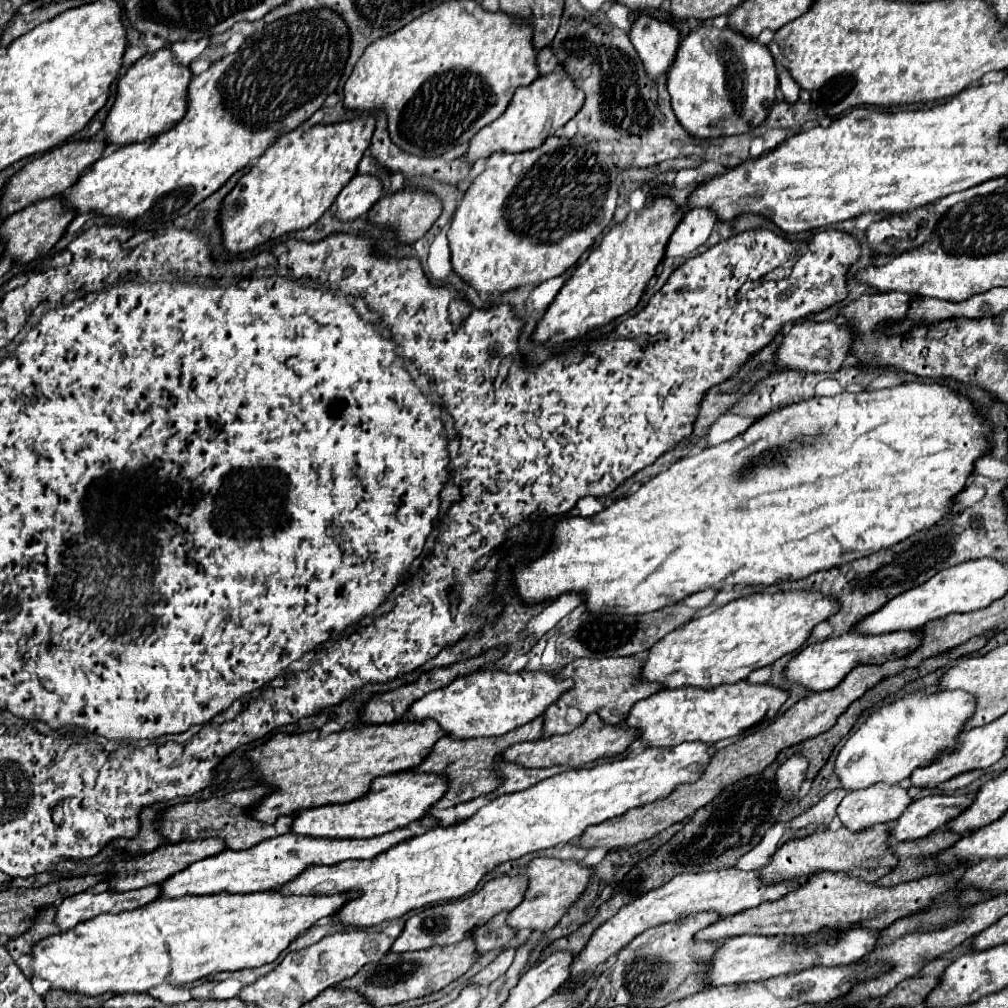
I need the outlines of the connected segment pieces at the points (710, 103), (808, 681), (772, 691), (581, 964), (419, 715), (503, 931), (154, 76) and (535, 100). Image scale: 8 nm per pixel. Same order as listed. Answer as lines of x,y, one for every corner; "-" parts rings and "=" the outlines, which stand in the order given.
701,24
691,30
681,38
675,60
667,70
667,88
671,94
673,112
677,114
681,126
685,126
685,130
697,138
731,136
757,128
763,122
769,106
775,102
777,84
777,68
769,48
759,44
755,38
749,38
727,26
715,28
711,24
=
897,630
889,634
857,634
857,632
847,632
837,638
827,638
825,642
809,644
805,650
801,650
787,666
785,676
789,680
795,680
803,686
807,686
813,692
829,690
835,688
837,684
843,682
843,678
857,666
863,664
885,664
887,660
903,658
911,652
915,652
921,646
921,630
=
735,682
709,690
693,686
683,686
677,690
667,688
637,702
629,712
629,720
625,720
625,724
629,728
637,728
641,732
641,740
649,742
649,746
655,748
671,748
681,742
715,744
719,740
739,736
751,726
759,724
767,712
777,712
787,698
789,692
773,684
=
729,868
729,870
715,870
715,872
699,872
699,874
679,874
677,878
673,878
671,882
667,882
661,888
649,890
647,894
639,896
637,900
633,900
631,904
625,904
611,920
607,920
589,940
589,944
581,950
581,954
575,958
575,962
571,964
571,976
573,974
581,974
581,970
589,970
589,966
603,966
607,964
607,960
611,956
615,956
623,946
627,946
627,942
633,940
633,936
645,932
647,928
665,924
665,922
677,922
689,914
695,912
707,912
707,910
715,910
721,916
731,916
731,914
739,914
745,912
749,908
755,908
763,902
775,902
783,896
787,896
789,892
797,890
797,886
805,884
809,880
809,876
805,880
787,880
787,882
775,882
775,884
767,884
761,880
757,870
751,872
743,872
739,868
=
479,670
469,676
453,680
447,688
425,694
417,700
409,714
415,720
433,718
453,738
479,738
479,736
503,736
537,716
541,716
551,704
555,704
565,692
573,688
571,678
559,678
545,672
503,672
503,670
=
505,910
501,914
493,916
485,926
481,926
481,928
475,930
473,940
477,942
477,950
481,954
507,946
509,940
517,934
517,930
513,930
511,926
507,926
507,916
509,916
509,912
=
169,48
147,52
139,58
123,78
119,78
119,90
113,108
109,110
103,130
109,144
133,144
171,130
187,110
187,88
191,82
191,68
173,60
=
561,66
553,72
539,76
529,86
521,86
513,100
509,102
509,108
489,126
479,130
475,138
471,140
469,152
463,154
467,162
477,162
481,158
489,158
493,152
505,150
505,152
525,152
533,150
543,144
545,138
553,136
561,126
565,126
583,106
585,94
575,86
571,74
567,74

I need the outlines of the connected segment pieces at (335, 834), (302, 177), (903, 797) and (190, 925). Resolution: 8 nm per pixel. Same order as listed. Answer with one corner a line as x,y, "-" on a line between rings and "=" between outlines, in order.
399,772
391,776
381,776
373,780
371,792
365,798
345,804
327,804
299,812
291,832
313,838
375,838
425,818
433,804
445,796
445,792
447,778
441,774
=
373,116
337,124
295,128
279,136
257,164
225,196
221,206
223,244
231,254
241,254
287,232
305,230
331,208
343,186
357,174
363,152
375,130
=
879,782
865,790
849,792
841,800
837,816
847,830
863,832
875,824
897,820
909,804
907,790
=
279,890
253,894
221,892
213,896
185,896
177,900
159,898
143,908
103,914
89,922
81,922
81,926
75,926
73,930
41,940
31,952
31,972
43,980
49,980
51,986
61,986
63,990
81,992
87,996
99,996
105,992
147,992
157,984
191,984
213,972
235,972
275,962
293,940
317,922
339,912
349,900
353,900
353,892
333,896
285,896

